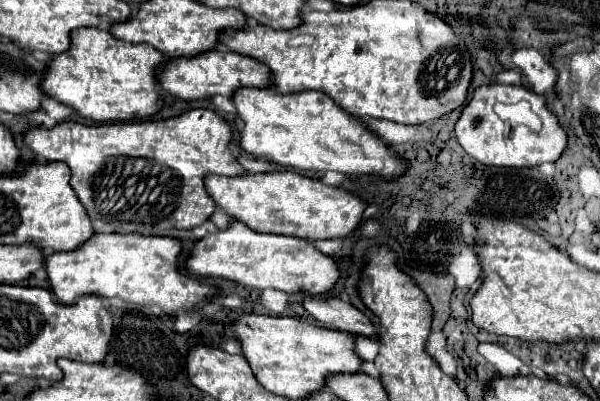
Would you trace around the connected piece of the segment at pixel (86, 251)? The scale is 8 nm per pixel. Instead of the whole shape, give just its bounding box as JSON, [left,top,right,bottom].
[44,232,216,314]

